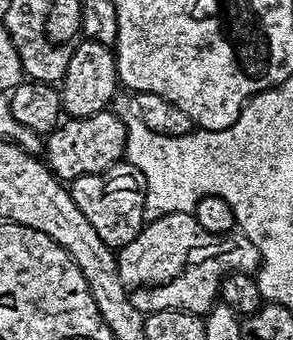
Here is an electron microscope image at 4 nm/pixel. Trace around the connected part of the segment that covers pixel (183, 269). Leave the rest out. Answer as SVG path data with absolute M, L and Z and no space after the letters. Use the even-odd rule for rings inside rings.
M176 212L149 220L140 234L127 246L117 252L119 278L123 278L123 286L129 291L129 301L135 310L143 314L159 310L179 310L180 312L208 313L218 303L221 291L221 280L232 272L256 273L261 267L261 252L240 230L211 234L199 226L192 212Z

